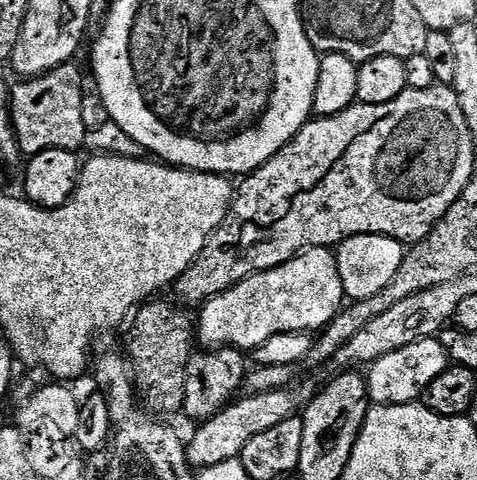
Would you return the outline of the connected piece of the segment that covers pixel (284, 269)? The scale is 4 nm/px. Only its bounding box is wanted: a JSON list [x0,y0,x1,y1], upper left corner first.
[199,246,346,352]

